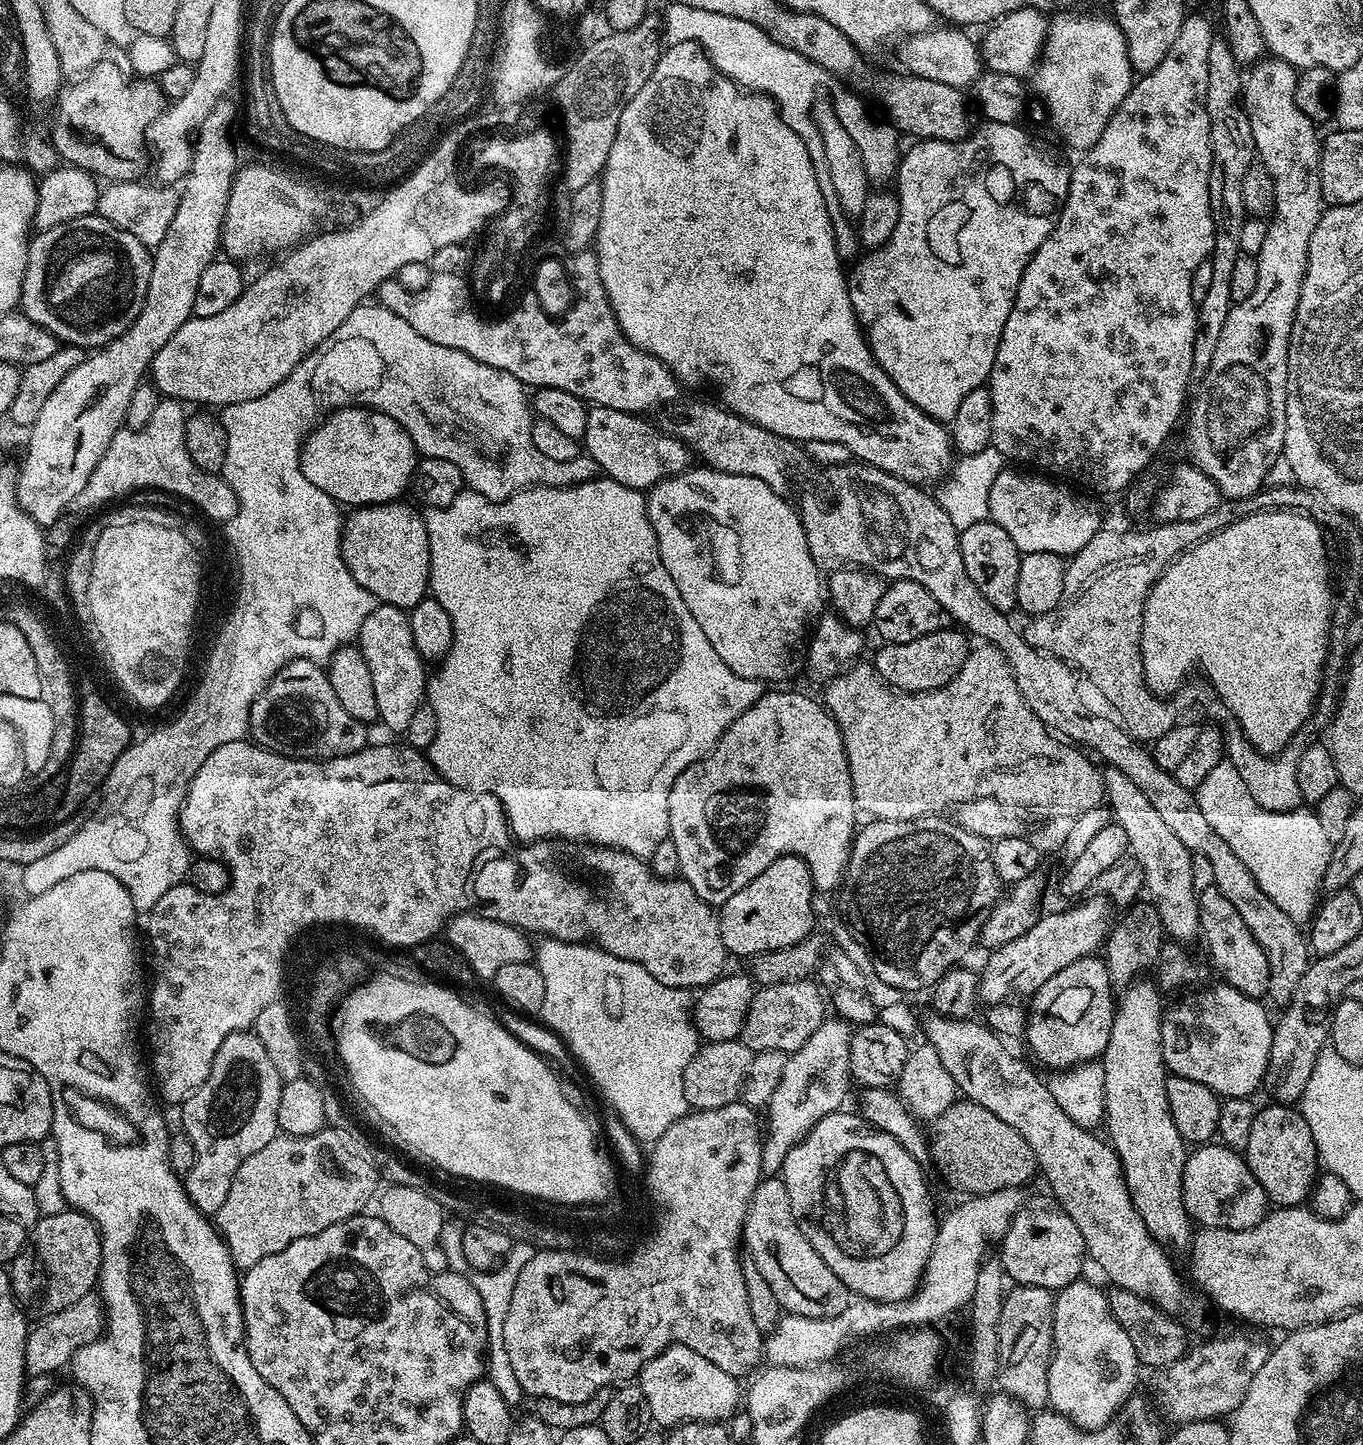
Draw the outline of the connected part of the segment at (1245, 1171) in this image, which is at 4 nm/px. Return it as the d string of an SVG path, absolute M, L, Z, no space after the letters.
M1221 1142L1202 1144L1188 1152L1188 1161L1184 1164L1184 1201L1197 1225L1222 1230L1258 1226L1270 1211L1266 1190L1262 1190L1258 1178L1254 1178L1247 1160L1239 1151Z

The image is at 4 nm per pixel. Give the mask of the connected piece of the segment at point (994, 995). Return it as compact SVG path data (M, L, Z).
M1093 896L1094 898L1088 900L1085 899L1084 901L1081 901L1080 905L1074 907L1074 908L1064 908L1061 910L1061 912L1052 912L1049 914L1049 916L1041 915L1039 919L1037 919L1036 923L1032 924L1030 926L1030 930L1026 930L1023 932L1021 936L1018 938L1014 938L1014 942L1006 942L1003 944L1001 948L995 949L991 953L992 956L989 958L988 961L984 964L984 973L981 971L978 976L978 996L981 1001L985 1000L985 1005L991 1006L994 1004L1002 1004L1005 1003L1009 999L1008 996L1011 994L1011 992L1025 992L1025 994L1031 994L1039 990L1039 988L1042 986L1042 982L1050 982L1050 978L1054 978L1054 974L1058 974L1058 970L1062 970L1065 966L1070 966L1070 962L1078 962L1078 958L1082 958L1083 956L1094 956L1097 955L1103 949L1107 939L1110 929L1113 927L1114 924L1114 916L1112 920L1112 912L1114 913L1113 905L1109 904L1107 899L1104 899L1100 896Z

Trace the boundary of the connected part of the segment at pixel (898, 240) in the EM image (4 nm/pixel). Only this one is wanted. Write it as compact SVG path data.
M1019 123L981 125L962 140L917 139L913 148L901 155L894 176L894 191L900 198L898 226L882 247L865 251L855 261L856 269L846 276L852 309L874 358L914 406L941 422L950 422L958 414L958 406L970 390L987 385L1018 282L1022 282L1030 258L1042 246L1040 238L1026 242L1022 236L1014 240L1010 232L1002 234L992 224L992 206L984 202L984 190L980 190L982 180L972 180L976 168L970 176L970 160L980 158L978 148L1000 152L1004 142L1022 144L1020 136L1025 129Z

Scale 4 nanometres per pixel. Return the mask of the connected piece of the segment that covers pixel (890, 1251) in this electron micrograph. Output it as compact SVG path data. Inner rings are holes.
M847 1110L831 1112L826 1118L822 1118L786 1154L782 1179L786 1186L786 1194L790 1194L790 1210L798 1222L802 1234L806 1234L810 1246L814 1246L814 1250L818 1250L818 1254L822 1254L822 1262L826 1262L826 1266L830 1266L830 1270L834 1270L834 1274L838 1274L840 1281L848 1287L849 1293L855 1294L857 1297L877 1300L883 1304L893 1304L899 1300L908 1300L920 1287L920 1279L924 1276L926 1264L934 1250L938 1213L936 1214L932 1209L932 1196L928 1193L927 1182L922 1177L916 1176L915 1170L912 1169L912 1167L917 1167L917 1164L918 1161L893 1136L867 1124L855 1111L847 1112ZM888 1168L908 1169L905 1170L904 1176L896 1177Z

